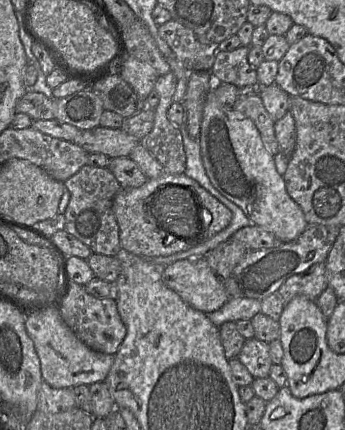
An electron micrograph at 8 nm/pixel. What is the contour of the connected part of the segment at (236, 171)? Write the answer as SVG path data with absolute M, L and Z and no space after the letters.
M211 89L207 95L199 134L205 172L216 190L239 206L254 225L274 233L282 242L293 241L308 227L303 211L287 193L285 181L275 166L254 122L221 104Z

